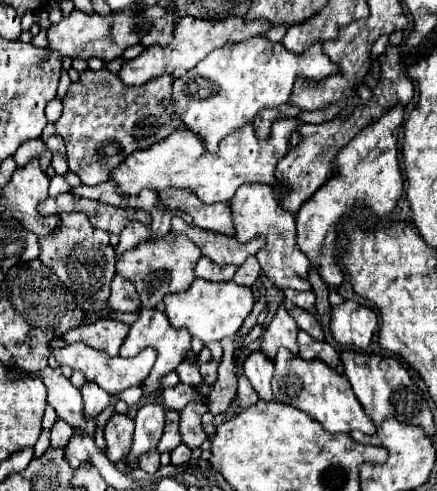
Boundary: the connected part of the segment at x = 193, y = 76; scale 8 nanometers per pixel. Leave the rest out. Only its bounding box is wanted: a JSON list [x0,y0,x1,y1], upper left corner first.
[171,37,335,153]

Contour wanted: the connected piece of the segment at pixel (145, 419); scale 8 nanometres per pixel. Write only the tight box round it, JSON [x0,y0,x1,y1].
[125,403,165,473]

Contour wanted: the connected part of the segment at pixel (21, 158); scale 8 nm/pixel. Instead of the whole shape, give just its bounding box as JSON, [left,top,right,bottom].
[15,139,51,171]

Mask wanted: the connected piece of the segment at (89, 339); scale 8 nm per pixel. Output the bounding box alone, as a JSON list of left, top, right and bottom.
[63,319,129,357]

